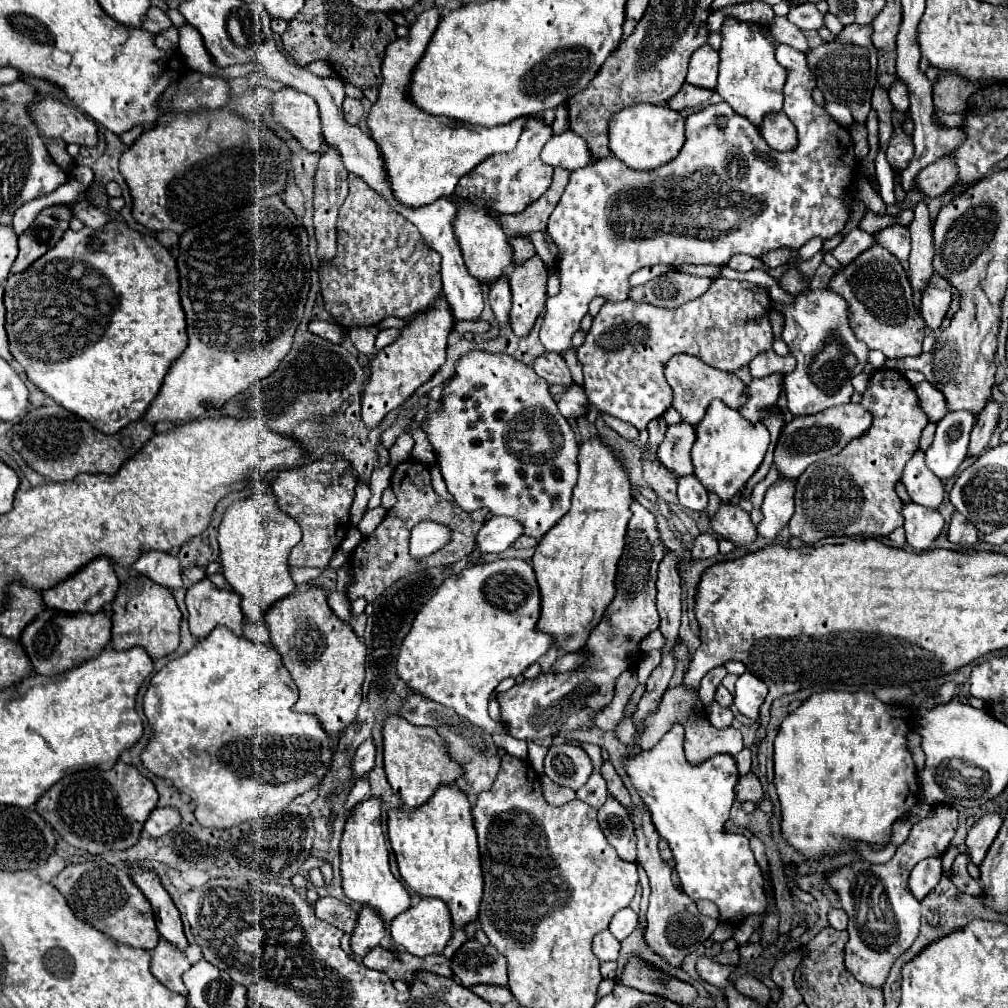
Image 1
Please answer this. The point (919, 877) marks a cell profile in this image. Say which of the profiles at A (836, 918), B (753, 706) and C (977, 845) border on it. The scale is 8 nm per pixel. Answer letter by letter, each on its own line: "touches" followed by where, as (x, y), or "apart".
A: apart
B: apart
C: apart

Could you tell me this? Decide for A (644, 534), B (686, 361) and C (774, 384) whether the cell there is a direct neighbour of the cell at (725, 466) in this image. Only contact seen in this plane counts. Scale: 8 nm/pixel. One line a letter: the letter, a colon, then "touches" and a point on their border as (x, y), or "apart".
A: apart
B: touches (722, 402)
C: touches (747, 418)

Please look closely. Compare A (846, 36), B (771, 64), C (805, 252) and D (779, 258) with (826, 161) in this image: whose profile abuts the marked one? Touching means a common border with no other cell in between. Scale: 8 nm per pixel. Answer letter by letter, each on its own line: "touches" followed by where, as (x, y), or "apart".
A: touches (810, 69)
B: touches (785, 76)
C: touches (808, 241)
D: touches (779, 248)

